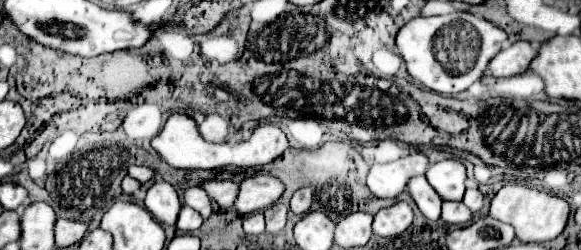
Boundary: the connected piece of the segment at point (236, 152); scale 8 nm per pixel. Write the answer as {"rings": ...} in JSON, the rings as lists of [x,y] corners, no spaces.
{"rings":[[[174,112],[164,130],[152,138],[152,148],[162,156],[164,162],[168,162],[172,168],[184,168],[184,170],[214,170],[214,168],[224,168],[224,166],[238,166],[238,168],[254,168],[254,166],[264,166],[278,158],[286,148],[288,148],[288,138],[286,134],[276,126],[276,124],[260,124],[254,132],[252,138],[246,142],[238,144],[212,144],[204,140],[198,132],[196,120],[188,114]]]}

